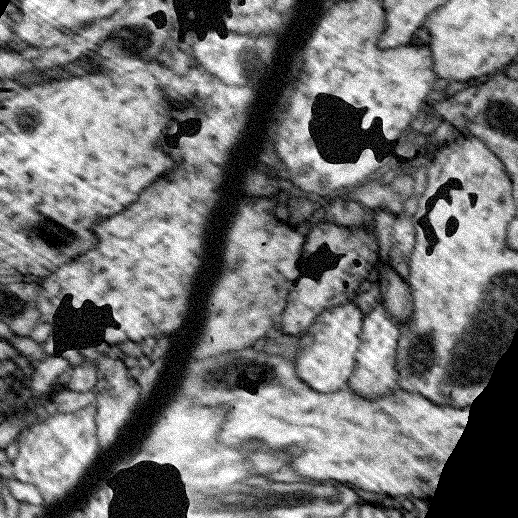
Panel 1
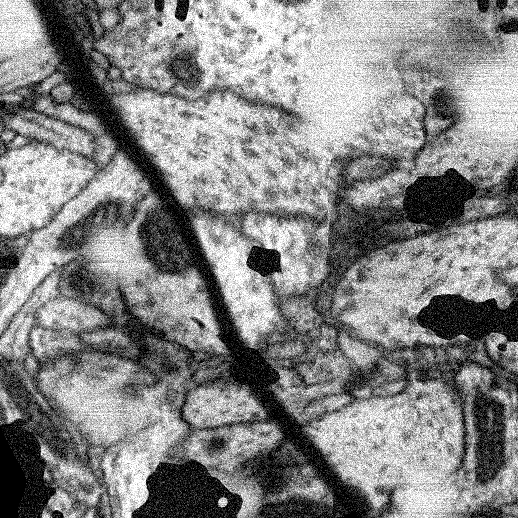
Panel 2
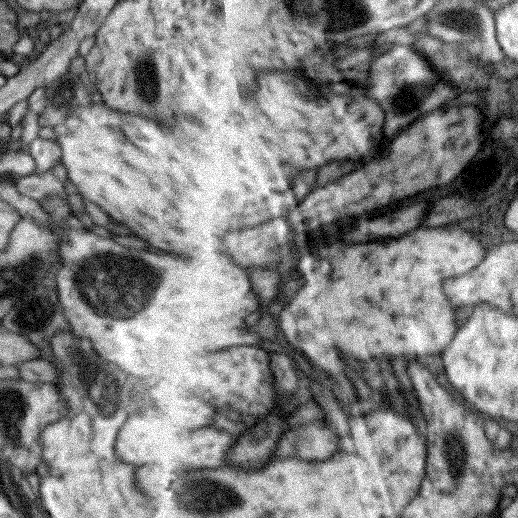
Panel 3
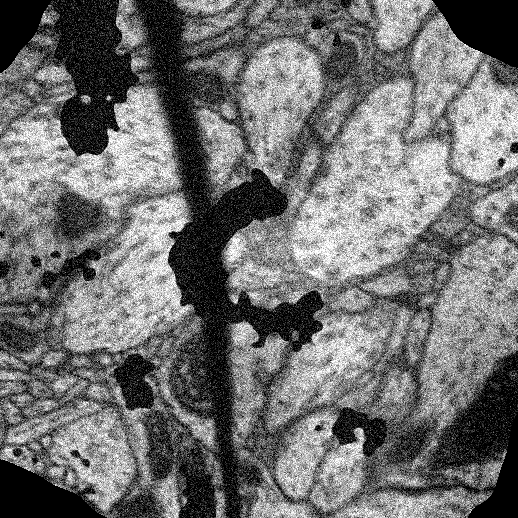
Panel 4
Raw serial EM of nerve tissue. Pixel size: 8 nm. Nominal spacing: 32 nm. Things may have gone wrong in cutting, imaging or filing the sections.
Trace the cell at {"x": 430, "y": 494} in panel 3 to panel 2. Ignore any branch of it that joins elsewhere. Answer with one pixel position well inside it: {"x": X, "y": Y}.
{"x": 508, "y": 446}

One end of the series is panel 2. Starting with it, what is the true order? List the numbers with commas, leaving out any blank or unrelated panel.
2, 4, 1, 3

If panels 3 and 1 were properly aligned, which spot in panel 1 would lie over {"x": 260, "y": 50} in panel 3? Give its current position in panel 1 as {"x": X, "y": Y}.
{"x": 139, "y": 125}

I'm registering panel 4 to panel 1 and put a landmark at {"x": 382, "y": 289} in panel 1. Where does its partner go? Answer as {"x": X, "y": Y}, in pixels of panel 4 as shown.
{"x": 382, "y": 380}

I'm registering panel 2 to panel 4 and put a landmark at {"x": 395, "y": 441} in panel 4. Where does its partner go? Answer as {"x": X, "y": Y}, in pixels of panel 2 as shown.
{"x": 275, "y": 466}

